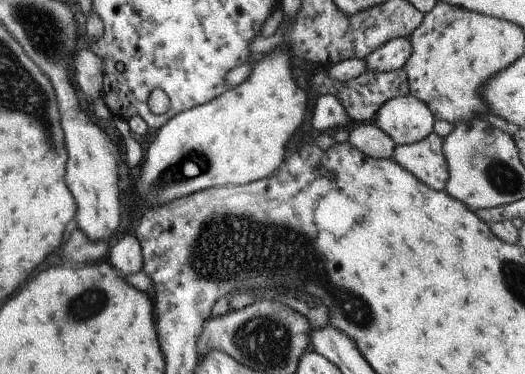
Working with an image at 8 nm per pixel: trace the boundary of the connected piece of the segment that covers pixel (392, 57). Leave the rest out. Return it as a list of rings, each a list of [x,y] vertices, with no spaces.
[[[396,37],[376,48],[364,60],[366,71],[393,71],[402,69],[411,55],[408,37]]]

